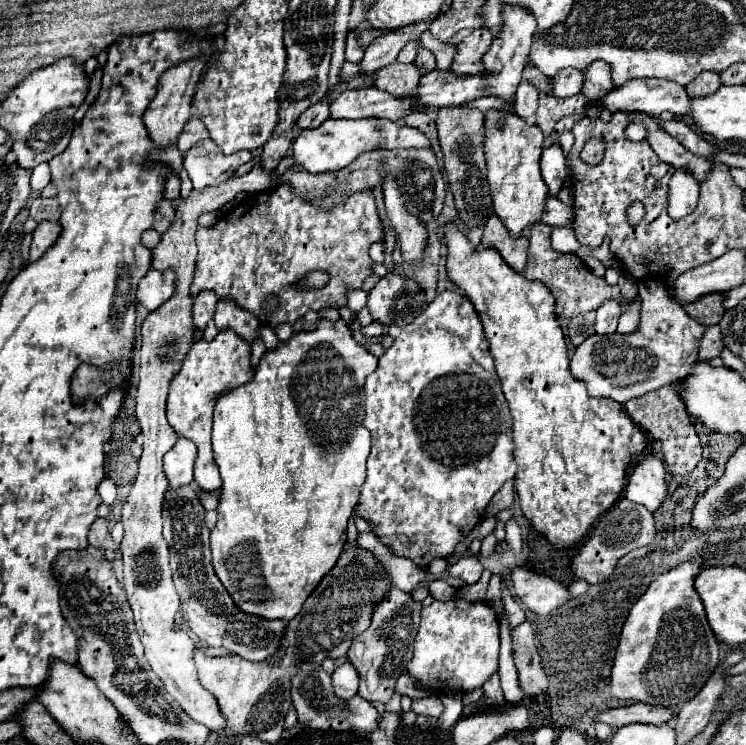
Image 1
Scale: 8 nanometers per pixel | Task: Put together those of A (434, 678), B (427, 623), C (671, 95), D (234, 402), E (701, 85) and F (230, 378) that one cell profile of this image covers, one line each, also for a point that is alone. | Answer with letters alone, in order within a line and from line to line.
A B
C
D
E
F

